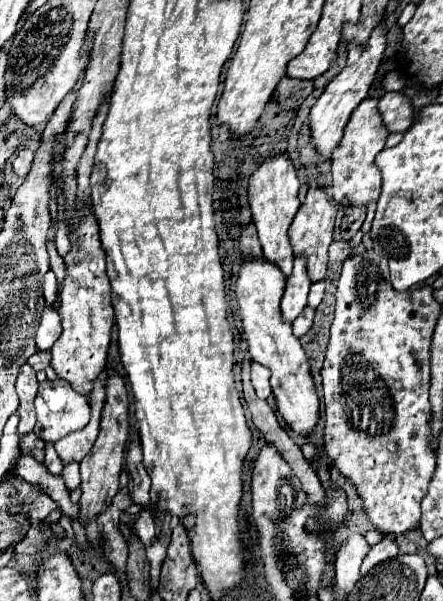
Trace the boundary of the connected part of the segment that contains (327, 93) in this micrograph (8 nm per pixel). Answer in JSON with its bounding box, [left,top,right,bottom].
[309,23,387,157]

